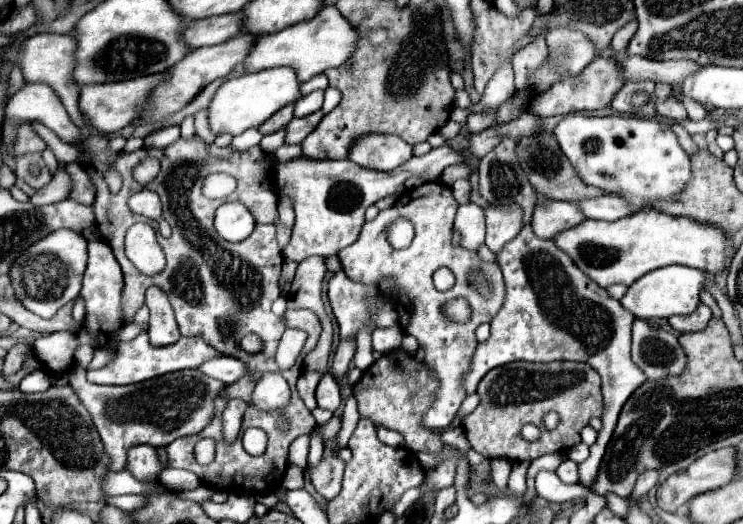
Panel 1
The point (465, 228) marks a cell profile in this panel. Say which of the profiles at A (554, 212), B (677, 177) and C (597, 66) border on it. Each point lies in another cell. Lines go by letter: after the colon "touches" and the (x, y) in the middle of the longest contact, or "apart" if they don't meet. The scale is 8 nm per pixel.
A: apart
B: apart
C: apart

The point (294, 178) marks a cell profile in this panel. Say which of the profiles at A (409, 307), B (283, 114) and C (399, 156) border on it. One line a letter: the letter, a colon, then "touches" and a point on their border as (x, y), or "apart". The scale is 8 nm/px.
A: touches (353, 242)
B: apart
C: touches (376, 169)

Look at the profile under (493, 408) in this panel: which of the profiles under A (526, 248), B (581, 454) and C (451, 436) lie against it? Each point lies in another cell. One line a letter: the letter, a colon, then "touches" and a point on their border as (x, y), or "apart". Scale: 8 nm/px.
A: touches (548, 363)
B: touches (571, 447)
C: touches (466, 437)

